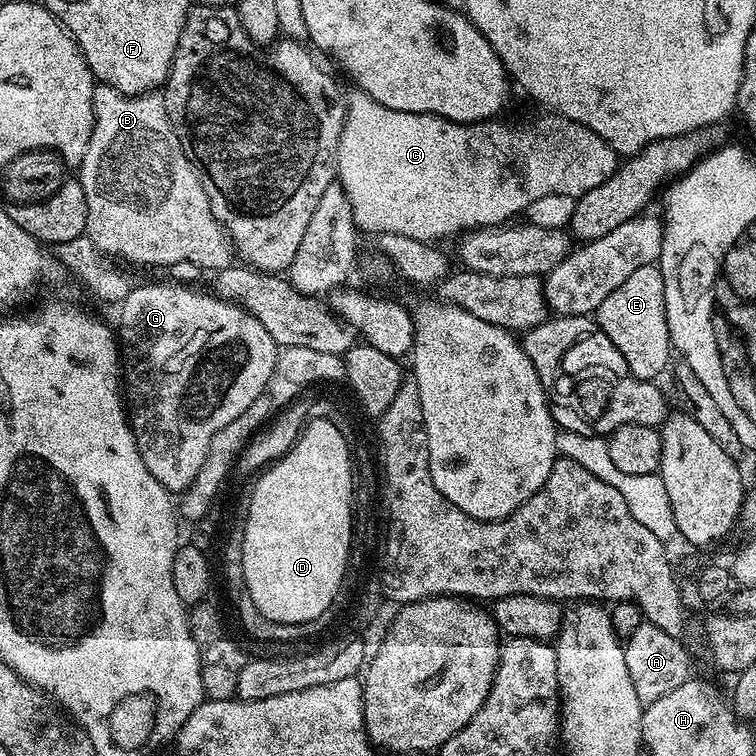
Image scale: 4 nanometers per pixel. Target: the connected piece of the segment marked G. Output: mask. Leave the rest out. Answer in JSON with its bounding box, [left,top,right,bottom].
[118,284,278,494]

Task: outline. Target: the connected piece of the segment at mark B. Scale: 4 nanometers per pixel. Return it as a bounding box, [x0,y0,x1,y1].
[78,83,234,270]

